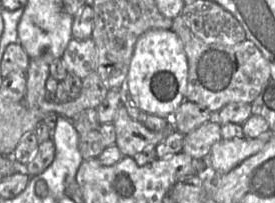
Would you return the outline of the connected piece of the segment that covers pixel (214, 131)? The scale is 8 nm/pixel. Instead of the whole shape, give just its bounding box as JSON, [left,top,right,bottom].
[183,112,222,159]

